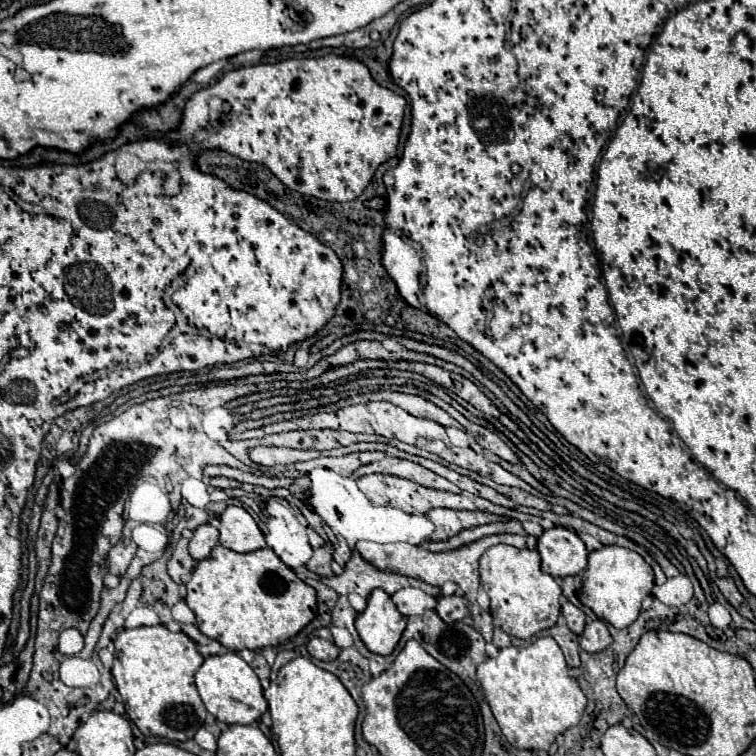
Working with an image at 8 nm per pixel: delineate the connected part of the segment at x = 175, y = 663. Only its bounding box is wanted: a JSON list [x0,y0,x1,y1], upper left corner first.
[111,626,207,740]

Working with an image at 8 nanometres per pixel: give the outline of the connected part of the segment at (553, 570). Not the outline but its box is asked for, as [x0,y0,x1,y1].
[539,526,587,578]

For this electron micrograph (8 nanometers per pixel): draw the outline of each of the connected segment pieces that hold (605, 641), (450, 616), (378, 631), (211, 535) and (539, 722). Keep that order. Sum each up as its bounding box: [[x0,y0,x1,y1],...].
[[579,620,613,652],[435,594,469,624],[357,590,405,654],[189,524,219,562],[477,638,587,750]]

